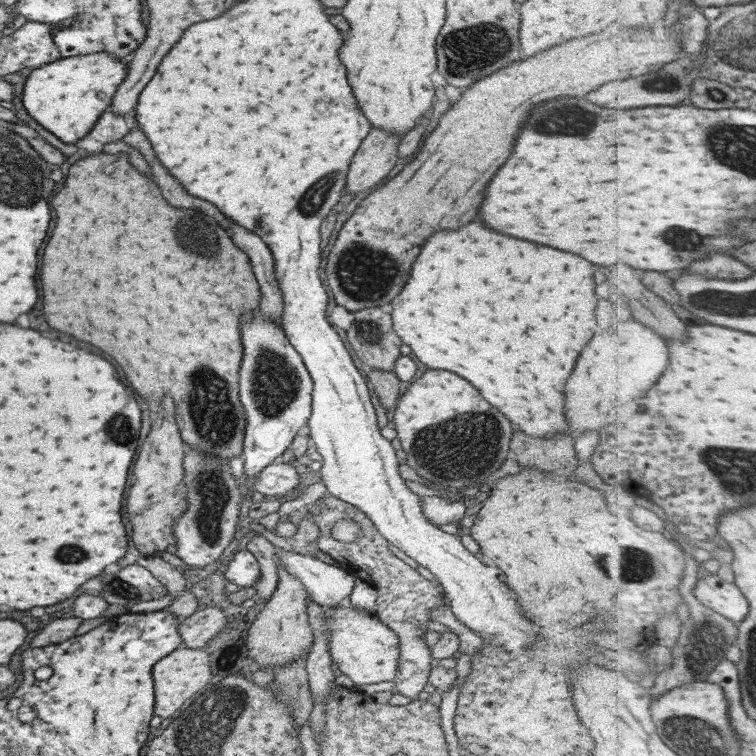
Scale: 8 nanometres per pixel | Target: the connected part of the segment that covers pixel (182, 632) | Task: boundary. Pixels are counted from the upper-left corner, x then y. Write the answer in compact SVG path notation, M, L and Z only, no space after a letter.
M198 607L196 611L177 624L181 646L201 649L209 639L225 629L225 615L217 607Z

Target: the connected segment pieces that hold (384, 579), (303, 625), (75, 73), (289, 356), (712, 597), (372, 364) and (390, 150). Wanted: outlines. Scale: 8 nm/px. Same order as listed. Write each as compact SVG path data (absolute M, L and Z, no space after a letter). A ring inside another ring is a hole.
M325 493L307 507L310 510L310 520L318 528L316 547L326 552L335 560L339 567L355 579L369 583L377 592L375 615L387 626L398 640L397 672L394 676L394 687L401 696L417 700L418 693L428 682L431 669L430 647L421 639L426 628L423 623L429 620L432 610L440 606L444 594L442 588L433 580L420 576L411 566L404 564L387 549L388 542L376 531L372 522L353 505L347 504L334 496ZM338 520L352 520L360 528L360 535L353 541L342 543L332 537L333 523Z
M276 565L276 574L278 584L260 613L254 615L254 622L249 627L245 643L247 657L255 662L258 668L273 666L273 676L284 664L308 654L314 639L308 614L305 613L308 599L305 587L279 565Z
M108 52L59 58L31 69L21 90L21 106L39 126L65 144L74 144L92 129L99 115L109 109L117 86L125 80L128 65Z
M260 308L252 315L243 315L239 322L239 338L243 346L243 356L241 356L241 366L237 370L237 376L239 376L239 400L245 415L241 456L244 460L243 473L247 475L245 488L251 497L254 492L252 480L256 474L271 464L284 450L287 450L297 430L308 421L311 412L312 380L302 363L302 358L289 345L282 328L273 321L264 319Z
M701 574L692 593L700 603L725 615L731 622L739 624L749 614L749 600L739 586L724 582L717 575Z
M380 307L355 311L353 322L346 330L346 338L361 363L366 364L371 369L392 372L402 342L392 329L390 314L381 311Z
M371 128L359 150L353 154L342 195L346 192L357 194L383 180L395 166L397 142L397 136L391 136L379 128Z

